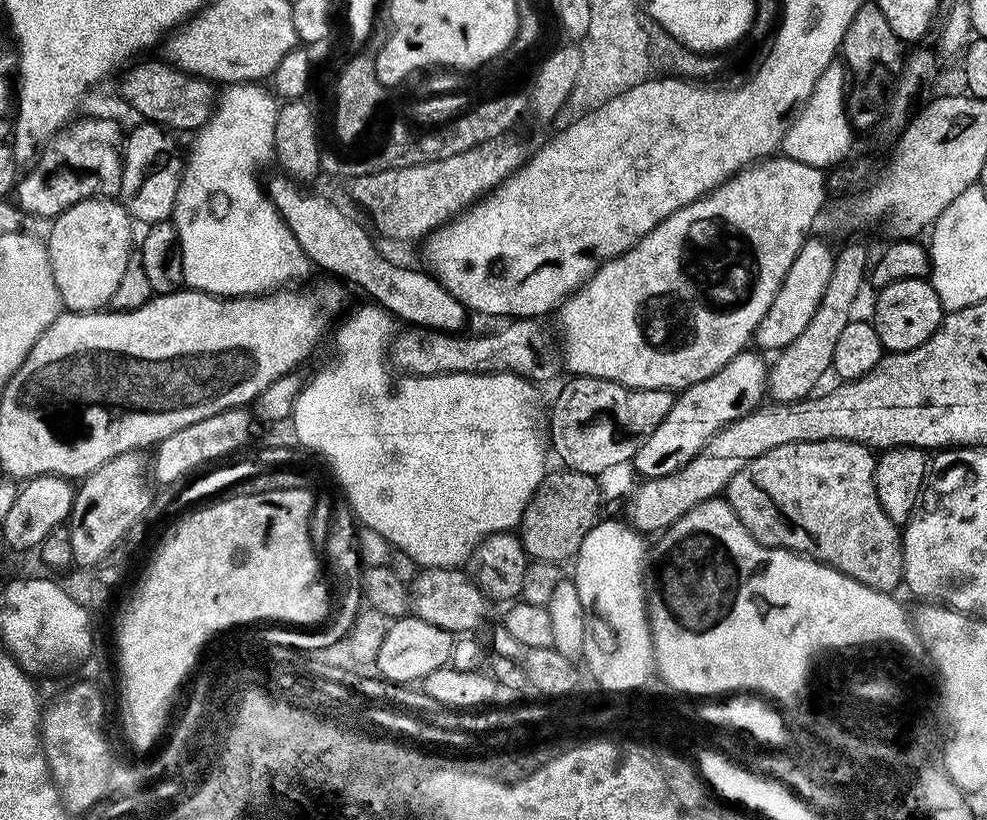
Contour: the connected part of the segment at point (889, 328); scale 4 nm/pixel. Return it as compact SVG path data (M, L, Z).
M924 278L888 284L879 289L877 296L880 297L876 300L870 323L876 329L881 349L888 352L909 352L922 346L939 330L940 322L946 315L938 294Z

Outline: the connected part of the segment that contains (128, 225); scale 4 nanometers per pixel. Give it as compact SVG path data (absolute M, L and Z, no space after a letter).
M97 198L70 206L70 210L55 217L51 224L46 247L61 305L69 312L107 309L114 290L118 290L118 282L122 282L122 274L126 274L128 261L134 256L132 217L119 199Z

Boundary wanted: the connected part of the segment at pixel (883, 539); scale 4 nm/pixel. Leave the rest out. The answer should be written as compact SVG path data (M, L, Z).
M823 440L822 442L794 442L793 444L782 444L780 446L774 446L774 450L770 450L765 453L764 456L758 456L754 458L749 464L742 466L740 470L738 470L738 474L734 474L734 478L730 478L730 482L728 483L726 489L726 499L728 505L732 507L734 510L734 514L738 514L738 518L742 522L742 526L746 526L746 530L752 537L758 541L760 544L764 544L767 548L785 548L788 552L796 552L799 556L807 556L809 560L818 560L821 564L826 564L830 568L837 568L842 574L846 574L850 578L858 579L860 576L864 578L864 574L870 574L870 560L868 558L876 558L878 560L878 554L884 554L884 552L880 552L880 548L882 546L890 546L892 542L890 540L894 540L894 538L902 538L901 529L898 527L892 519L890 519L886 513L882 510L882 506L878 502L878 494L876 493L876 487L874 486L874 470L876 469L876 456L872 454L868 454L868 457L865 458L864 461L860 464L860 452L862 453L861 445L855 444L854 442L850 442L849 440Z

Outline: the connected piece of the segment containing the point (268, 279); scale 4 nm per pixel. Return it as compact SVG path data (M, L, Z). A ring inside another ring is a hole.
M191 154L187 157L184 166L184 178L180 183L180 190L176 199L174 223L180 239L180 257L184 266L184 281L193 291L206 292L213 296L225 298L267 294L273 289L280 290L291 285L288 284L291 280L302 279L307 274L308 268L310 269L310 261L307 254L302 250L302 246L298 246L298 238L294 238L294 234L281 218L280 211L272 205L272 200L268 197L262 180L260 184L259 178L256 177L264 167L264 156L232 156L232 168L228 168L228 164L224 164L224 168L200 168L200 164L196 164L196 157Z

